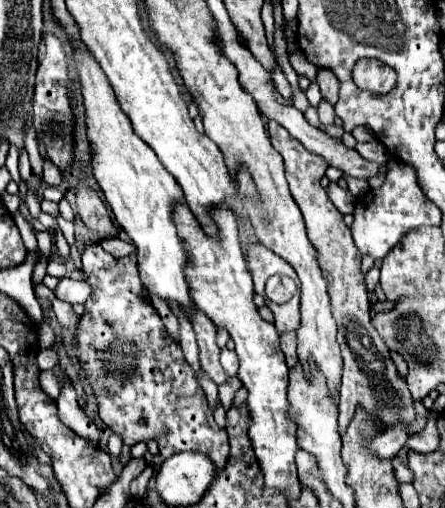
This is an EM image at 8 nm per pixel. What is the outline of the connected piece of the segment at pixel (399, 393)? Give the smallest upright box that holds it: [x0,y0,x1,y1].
[267,121,415,433]

